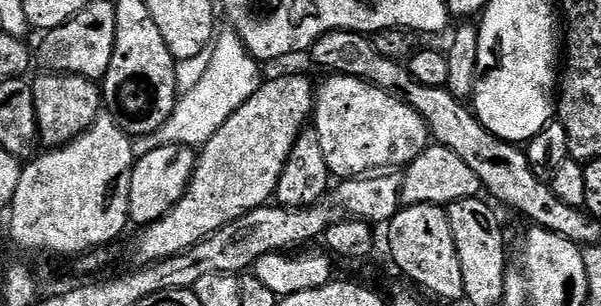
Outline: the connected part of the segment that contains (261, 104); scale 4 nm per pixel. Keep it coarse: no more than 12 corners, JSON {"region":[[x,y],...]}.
{"region":[[298,74],[263,81],[201,147],[135,267],[191,250],[275,197],[312,114]]}

